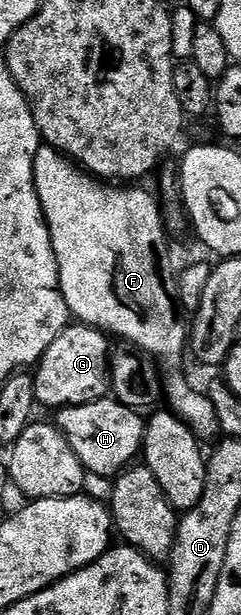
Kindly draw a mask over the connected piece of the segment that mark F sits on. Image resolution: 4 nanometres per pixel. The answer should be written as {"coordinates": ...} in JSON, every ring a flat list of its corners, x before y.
{"coordinates":[[40,146,37,150,33,178,53,242,53,254,57,258,59,289,72,317,90,328,128,340,131,343,128,345,148,357,156,356,158,367,163,371,161,379,166,407,191,426,191,432,199,441,214,441,221,431,213,402,207,394,199,393,179,369,183,364,183,352,185,356,189,348,189,324,183,321,185,312,179,302,177,267,171,261,171,244,167,241,169,229,164,209,159,209,160,201,155,201,145,189,139,188,143,186,116,186,104,182,50,146]]}

